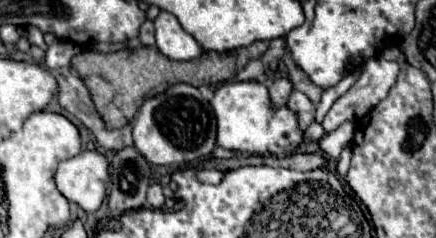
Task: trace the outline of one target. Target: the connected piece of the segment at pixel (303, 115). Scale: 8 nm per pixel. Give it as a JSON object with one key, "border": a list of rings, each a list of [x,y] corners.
{"border":[[[293,90],[287,100],[287,108],[291,108],[291,112],[295,112],[301,132],[305,132],[307,126],[315,120],[315,106],[311,106],[311,100],[307,96],[303,96],[303,92]]]}

